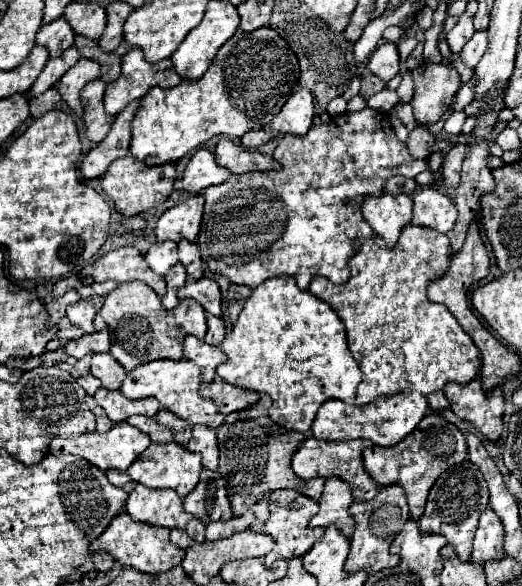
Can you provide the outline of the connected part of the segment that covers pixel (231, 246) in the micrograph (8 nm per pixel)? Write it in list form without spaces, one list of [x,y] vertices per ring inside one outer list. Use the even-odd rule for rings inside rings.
[[[364,108],[360,112],[346,112],[332,116],[328,124],[312,126],[306,136],[284,136],[274,152],[274,160],[282,166],[280,172],[280,194],[268,202],[256,202],[242,210],[232,210],[228,214],[206,214],[202,220],[202,230],[198,234],[198,248],[204,264],[234,284],[244,284],[256,288],[274,276],[294,276],[300,290],[308,290],[314,276],[324,276],[334,284],[344,284],[350,278],[348,260],[360,250],[366,238],[374,236],[374,230],[362,218],[360,202],[368,194],[382,194],[382,186],[388,178],[400,174],[414,178],[424,172],[426,160],[416,160],[410,156],[404,142],[400,142],[390,130],[390,118],[386,112]]]

